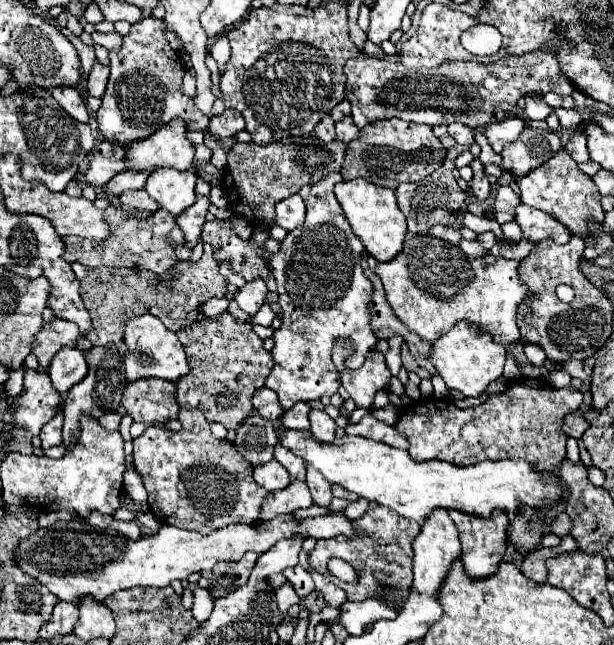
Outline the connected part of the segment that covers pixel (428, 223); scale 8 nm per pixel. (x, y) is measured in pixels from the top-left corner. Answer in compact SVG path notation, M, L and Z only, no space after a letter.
M461 144L453 146L451 150L447 150L447 158L445 158L443 166L439 170L435 170L431 176L427 176L425 180L419 180L419 182L399 184L397 204L399 204L399 208L403 210L403 214L407 218L407 226L409 226L411 234L423 234L435 224L443 224L443 226L453 226L455 224L457 214L461 212L461 206L463 206L467 194L455 182L453 168L455 168L455 158L465 150L469 150L469 148L463 148Z

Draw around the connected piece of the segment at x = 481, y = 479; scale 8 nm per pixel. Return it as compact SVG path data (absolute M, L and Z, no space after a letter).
M283 430L279 442L319 470L331 484L343 486L351 498L365 498L367 502L387 506L399 516L413 518L419 524L423 524L433 508L453 508L475 516L489 516L493 510L511 514L519 506L549 506L567 496L557 476L543 476L525 460L485 460L467 468L443 460L415 462L407 450L391 448L369 438L345 434L333 444L323 444L307 430Z

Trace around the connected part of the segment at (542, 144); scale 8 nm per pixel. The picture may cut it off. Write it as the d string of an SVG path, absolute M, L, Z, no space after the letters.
M525 128L519 140L507 144L501 156L505 160L505 170L513 172L515 176L525 176L533 168L545 164L547 158L563 150L561 138L555 132Z

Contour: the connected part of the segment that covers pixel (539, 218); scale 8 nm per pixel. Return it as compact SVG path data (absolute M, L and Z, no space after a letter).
M523 204L515 208L515 218L513 220L521 226L525 240L539 242L543 238L551 238L557 244L565 244L571 236L571 232L563 224L559 224L553 216L549 216L541 210L523 206Z

